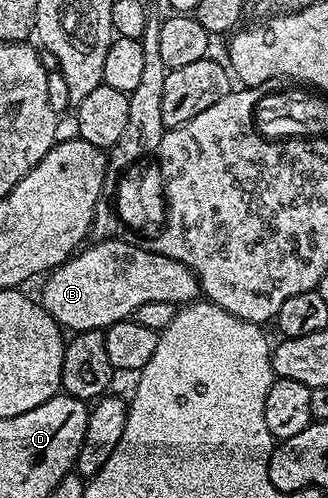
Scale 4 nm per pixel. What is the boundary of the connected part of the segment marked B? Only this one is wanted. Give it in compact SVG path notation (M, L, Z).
M122 238L100 240L91 246L84 247L71 259L60 264L42 281L43 309L68 333L106 330L118 320L134 317L137 306L145 306L145 302L169 302L176 306L186 306L200 295L199 277L195 271L173 258L165 258L165 254L157 254L150 247L139 248Z

